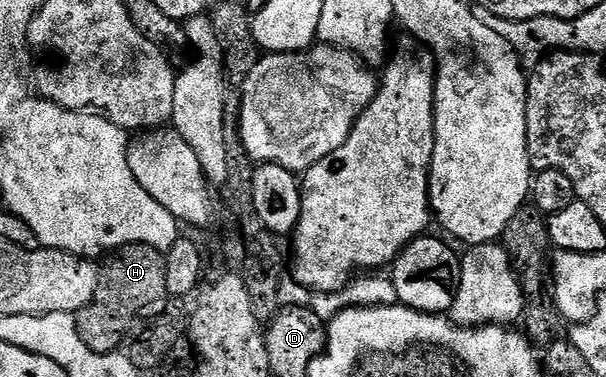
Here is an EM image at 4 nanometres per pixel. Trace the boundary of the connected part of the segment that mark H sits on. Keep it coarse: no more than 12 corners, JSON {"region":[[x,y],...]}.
{"region":[[117,249],[92,302],[76,316],[82,341],[121,341],[140,305],[168,300],[163,249]]}

